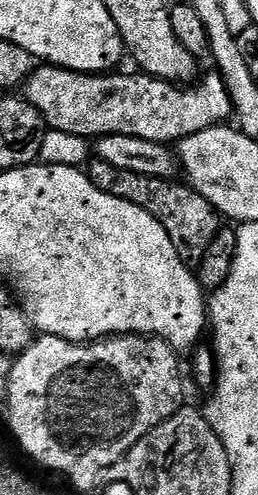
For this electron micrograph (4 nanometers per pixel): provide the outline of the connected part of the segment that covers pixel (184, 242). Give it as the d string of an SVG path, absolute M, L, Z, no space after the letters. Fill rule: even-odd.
M99 159L89 160L86 172L98 191L126 199L154 215L154 219L158 219L158 223L162 223L162 227L170 235L174 251L178 251L185 263L198 263L206 253L210 239L214 239L216 232L222 228L221 214L216 212L216 208L199 191L187 183L179 185L176 179L147 177L140 175L138 171L126 171L122 167L114 167L114 163Z

